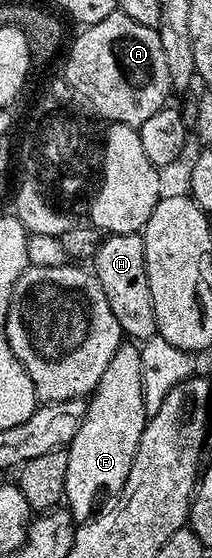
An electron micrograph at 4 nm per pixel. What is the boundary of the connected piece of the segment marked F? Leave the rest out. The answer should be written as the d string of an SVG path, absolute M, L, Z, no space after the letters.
M124 342L116 354L112 354L108 370L104 370L89 397L80 430L76 430L76 438L72 438L65 449L68 478L64 478L64 504L75 521L85 522L95 515L101 492L117 494L122 491L124 482L128 482L147 419L142 392L141 347L134 342Z

